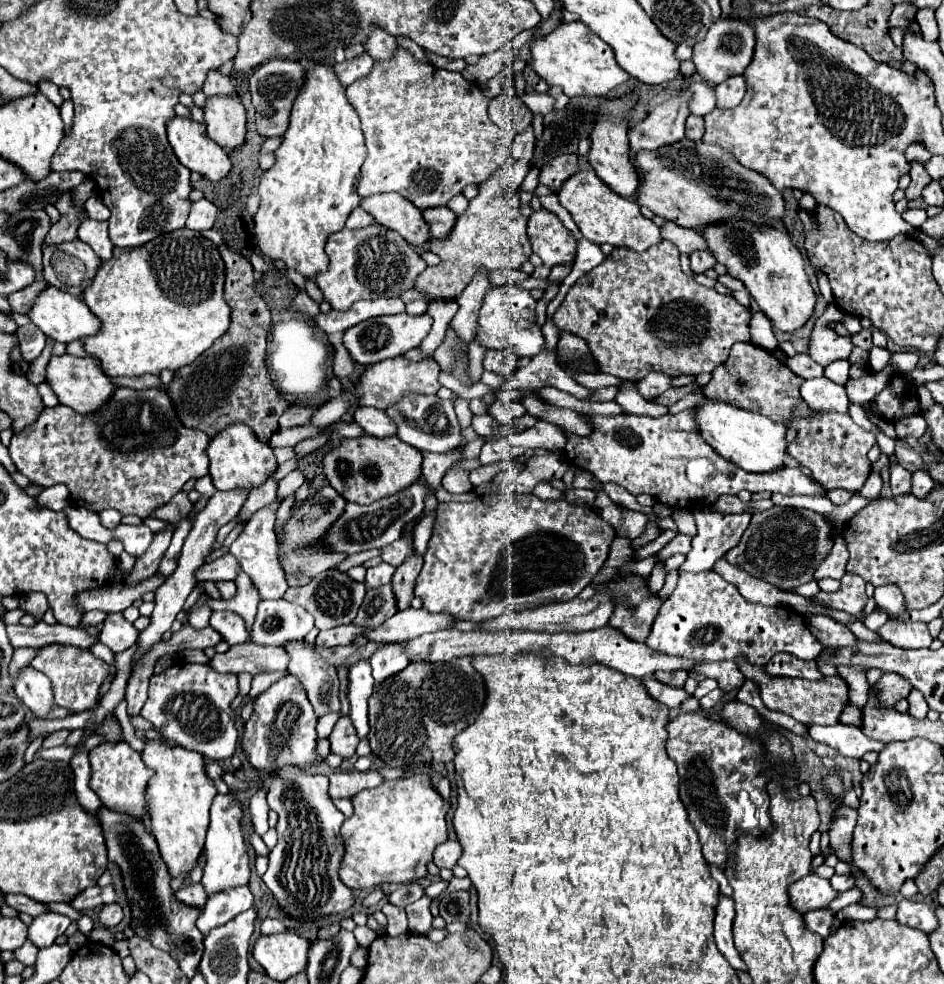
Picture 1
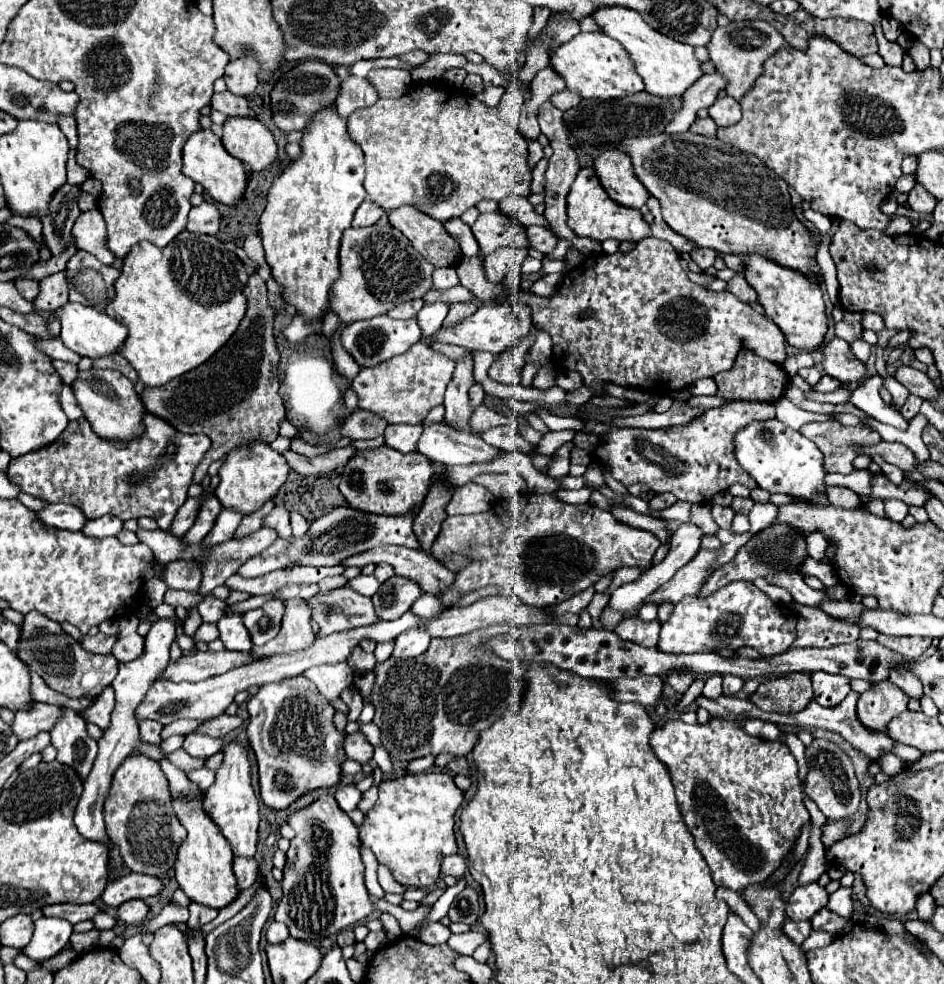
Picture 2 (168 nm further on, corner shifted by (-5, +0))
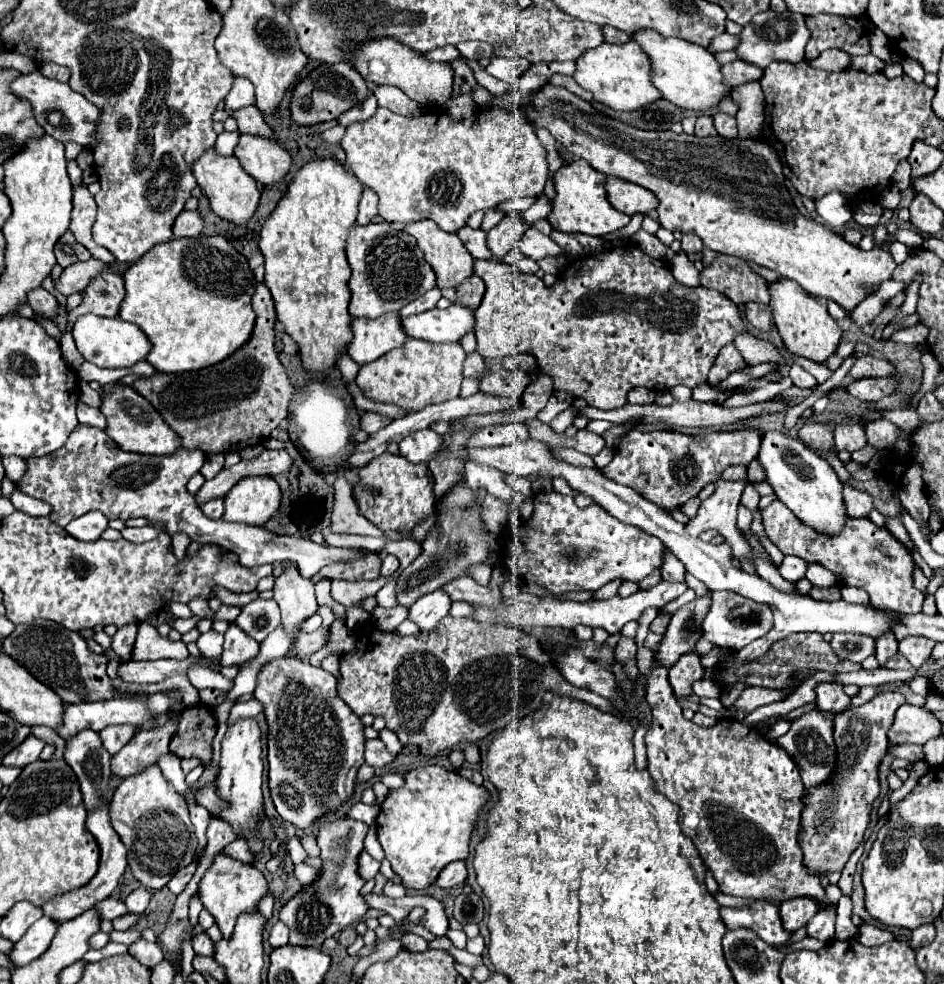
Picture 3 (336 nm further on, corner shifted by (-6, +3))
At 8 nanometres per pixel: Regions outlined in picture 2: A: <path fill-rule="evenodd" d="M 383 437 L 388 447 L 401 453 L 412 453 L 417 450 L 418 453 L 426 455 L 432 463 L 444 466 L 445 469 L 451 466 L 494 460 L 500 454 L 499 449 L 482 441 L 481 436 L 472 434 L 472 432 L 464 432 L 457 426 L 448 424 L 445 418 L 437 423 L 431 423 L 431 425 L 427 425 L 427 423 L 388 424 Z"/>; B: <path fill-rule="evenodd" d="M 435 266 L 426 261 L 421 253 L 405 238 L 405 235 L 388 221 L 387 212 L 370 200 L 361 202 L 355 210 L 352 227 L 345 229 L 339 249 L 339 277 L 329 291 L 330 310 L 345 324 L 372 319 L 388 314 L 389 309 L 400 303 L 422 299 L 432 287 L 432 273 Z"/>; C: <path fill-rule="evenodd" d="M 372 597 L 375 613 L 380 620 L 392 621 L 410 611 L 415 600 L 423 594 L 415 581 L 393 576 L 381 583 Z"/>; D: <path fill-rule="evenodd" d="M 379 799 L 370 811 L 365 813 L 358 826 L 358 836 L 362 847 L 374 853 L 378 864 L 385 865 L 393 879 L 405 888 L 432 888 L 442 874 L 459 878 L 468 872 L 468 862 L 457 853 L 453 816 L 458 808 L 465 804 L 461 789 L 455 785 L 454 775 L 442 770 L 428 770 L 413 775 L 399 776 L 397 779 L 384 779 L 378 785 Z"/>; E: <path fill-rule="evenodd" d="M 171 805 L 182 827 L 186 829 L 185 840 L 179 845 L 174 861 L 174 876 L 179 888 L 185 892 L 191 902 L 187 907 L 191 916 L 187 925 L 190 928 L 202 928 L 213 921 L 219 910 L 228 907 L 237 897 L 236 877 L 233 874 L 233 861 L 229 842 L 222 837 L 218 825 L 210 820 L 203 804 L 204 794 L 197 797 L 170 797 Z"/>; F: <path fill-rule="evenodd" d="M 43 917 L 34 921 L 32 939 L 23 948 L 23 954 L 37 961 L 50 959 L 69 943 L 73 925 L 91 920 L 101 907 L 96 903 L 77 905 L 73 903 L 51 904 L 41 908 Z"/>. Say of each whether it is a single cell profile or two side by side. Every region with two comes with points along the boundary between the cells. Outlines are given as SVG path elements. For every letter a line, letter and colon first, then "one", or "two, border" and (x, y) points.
A: two, border (420, 423), (421, 432), (415, 443), (416, 449)
B: two, border (386, 214), (384, 213), (373, 224), (368, 226), (352, 227)
C: one
D: two, border (456, 853), (447, 855), (441, 861), (440, 871), (442, 873)
E: two, border (191, 901), (199, 902), (218, 910)
F: two, border (44, 916), (58, 916), (64, 918), (72, 925)

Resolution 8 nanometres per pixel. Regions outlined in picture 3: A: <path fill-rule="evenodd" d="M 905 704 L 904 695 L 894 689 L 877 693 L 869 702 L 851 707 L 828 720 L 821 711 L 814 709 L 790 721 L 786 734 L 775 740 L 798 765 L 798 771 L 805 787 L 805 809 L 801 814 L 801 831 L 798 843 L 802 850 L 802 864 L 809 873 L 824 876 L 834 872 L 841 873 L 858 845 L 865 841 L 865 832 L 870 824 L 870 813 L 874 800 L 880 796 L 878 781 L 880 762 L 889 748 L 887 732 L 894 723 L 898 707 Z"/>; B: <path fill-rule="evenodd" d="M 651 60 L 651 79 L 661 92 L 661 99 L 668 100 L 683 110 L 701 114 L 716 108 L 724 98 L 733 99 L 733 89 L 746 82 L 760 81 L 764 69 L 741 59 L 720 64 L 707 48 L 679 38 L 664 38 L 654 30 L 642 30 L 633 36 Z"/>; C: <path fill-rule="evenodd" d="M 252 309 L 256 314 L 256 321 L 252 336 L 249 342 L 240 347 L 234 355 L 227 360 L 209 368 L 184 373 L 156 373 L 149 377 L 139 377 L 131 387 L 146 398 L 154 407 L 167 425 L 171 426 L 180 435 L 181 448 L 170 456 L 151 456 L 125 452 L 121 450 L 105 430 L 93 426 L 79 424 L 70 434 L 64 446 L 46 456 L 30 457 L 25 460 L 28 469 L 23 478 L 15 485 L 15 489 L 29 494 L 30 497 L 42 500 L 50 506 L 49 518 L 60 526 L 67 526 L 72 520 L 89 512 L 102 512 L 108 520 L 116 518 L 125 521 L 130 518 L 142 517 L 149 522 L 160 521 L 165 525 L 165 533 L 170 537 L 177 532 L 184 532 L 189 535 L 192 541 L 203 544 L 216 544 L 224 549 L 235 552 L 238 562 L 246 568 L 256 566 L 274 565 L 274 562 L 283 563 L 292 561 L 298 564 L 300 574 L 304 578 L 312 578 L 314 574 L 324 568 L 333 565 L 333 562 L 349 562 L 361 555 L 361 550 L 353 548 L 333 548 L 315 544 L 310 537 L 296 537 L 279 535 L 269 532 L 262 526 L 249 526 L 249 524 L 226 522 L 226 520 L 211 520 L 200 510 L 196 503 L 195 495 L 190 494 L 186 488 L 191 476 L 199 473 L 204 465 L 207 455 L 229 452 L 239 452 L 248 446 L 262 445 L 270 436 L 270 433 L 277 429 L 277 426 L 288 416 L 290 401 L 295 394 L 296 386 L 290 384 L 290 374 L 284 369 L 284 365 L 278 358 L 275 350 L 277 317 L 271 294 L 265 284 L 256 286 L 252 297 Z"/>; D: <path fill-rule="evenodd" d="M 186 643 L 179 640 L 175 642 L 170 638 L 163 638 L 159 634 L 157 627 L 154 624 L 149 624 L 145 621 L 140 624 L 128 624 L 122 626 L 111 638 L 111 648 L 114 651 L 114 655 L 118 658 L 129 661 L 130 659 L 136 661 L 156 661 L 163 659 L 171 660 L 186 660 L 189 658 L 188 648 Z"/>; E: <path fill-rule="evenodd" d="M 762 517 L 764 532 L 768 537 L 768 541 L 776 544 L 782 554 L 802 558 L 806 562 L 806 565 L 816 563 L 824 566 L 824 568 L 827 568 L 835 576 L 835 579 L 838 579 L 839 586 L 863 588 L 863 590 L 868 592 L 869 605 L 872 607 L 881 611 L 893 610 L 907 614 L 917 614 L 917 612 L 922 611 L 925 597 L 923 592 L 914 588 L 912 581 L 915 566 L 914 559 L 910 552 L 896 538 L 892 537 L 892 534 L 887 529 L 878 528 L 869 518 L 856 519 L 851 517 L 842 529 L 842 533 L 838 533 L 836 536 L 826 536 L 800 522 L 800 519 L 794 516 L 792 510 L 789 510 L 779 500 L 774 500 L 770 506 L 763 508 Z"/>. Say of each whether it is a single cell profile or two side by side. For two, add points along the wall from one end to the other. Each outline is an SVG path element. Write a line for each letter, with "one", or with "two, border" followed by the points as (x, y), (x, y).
A: two, border (833, 721), (832, 737), (836, 746), (836, 759), (832, 772), (821, 784), (805, 787)
B: two, border (722, 64), (720, 69), (722, 79), (733, 88)
C: two, border (181, 447), (189, 449), (198, 448), (207, 454)
D: two, border (137, 624), (134, 645), (130, 652), (131, 658)
E: one

